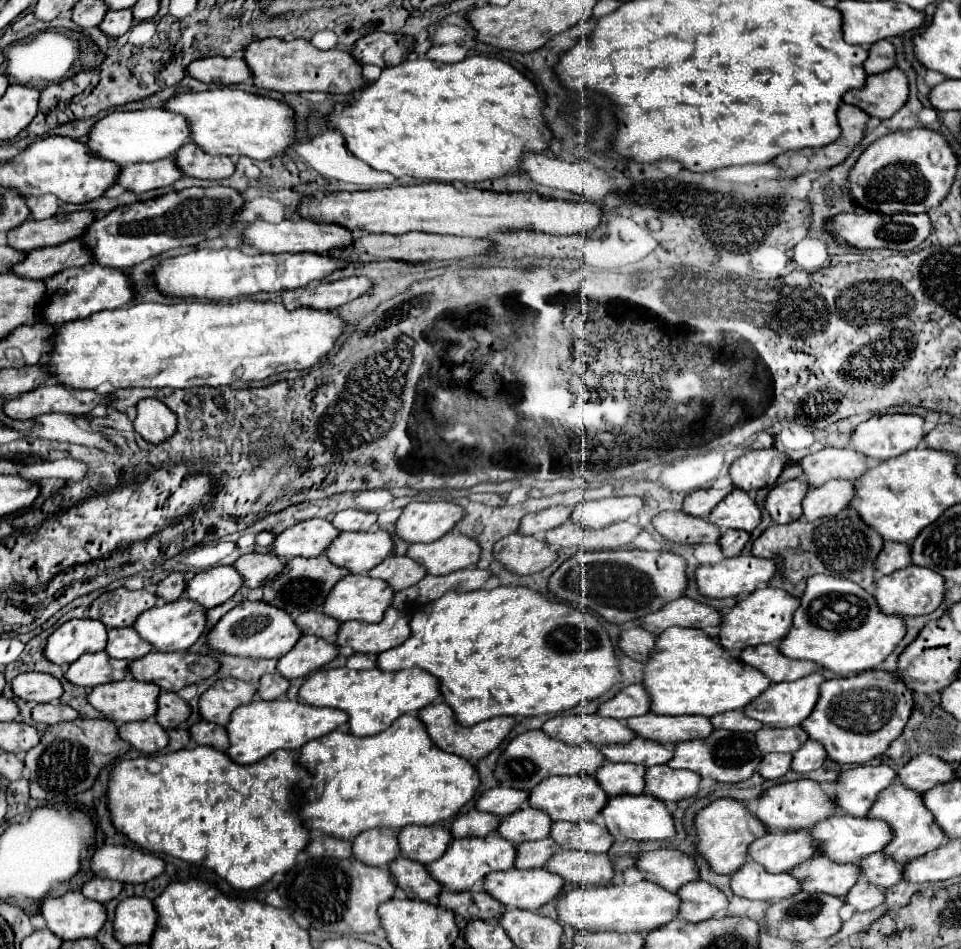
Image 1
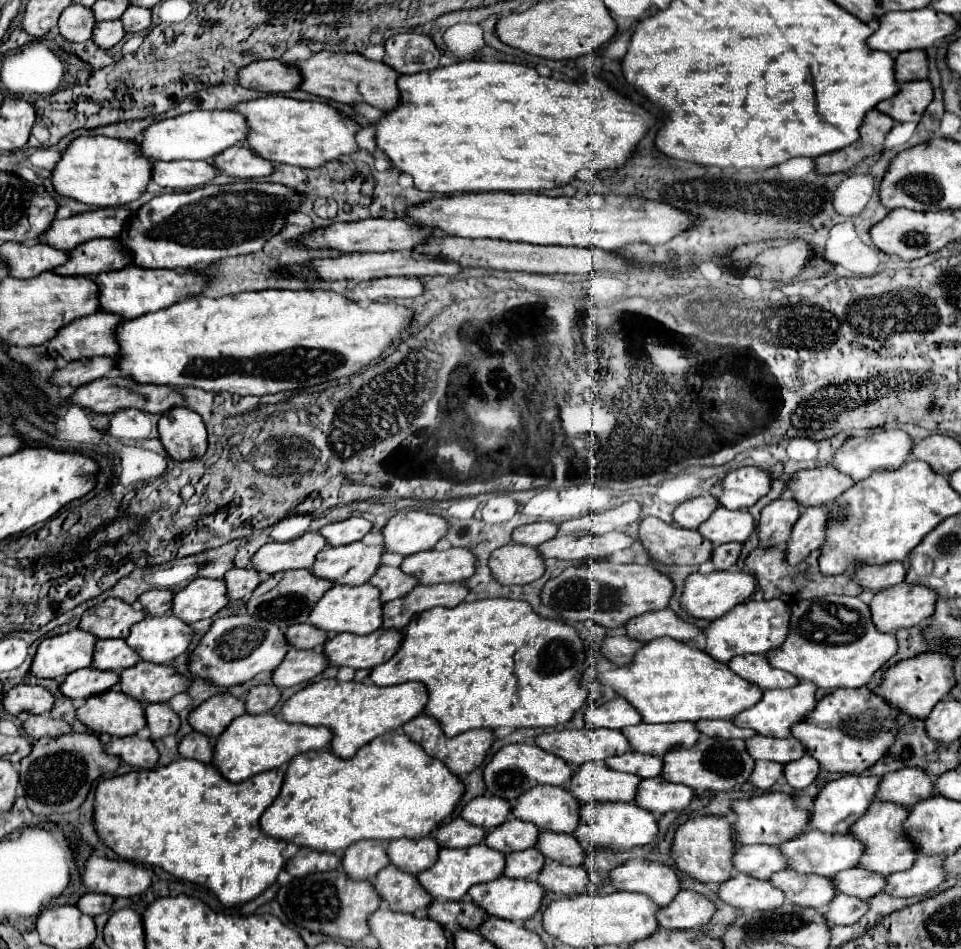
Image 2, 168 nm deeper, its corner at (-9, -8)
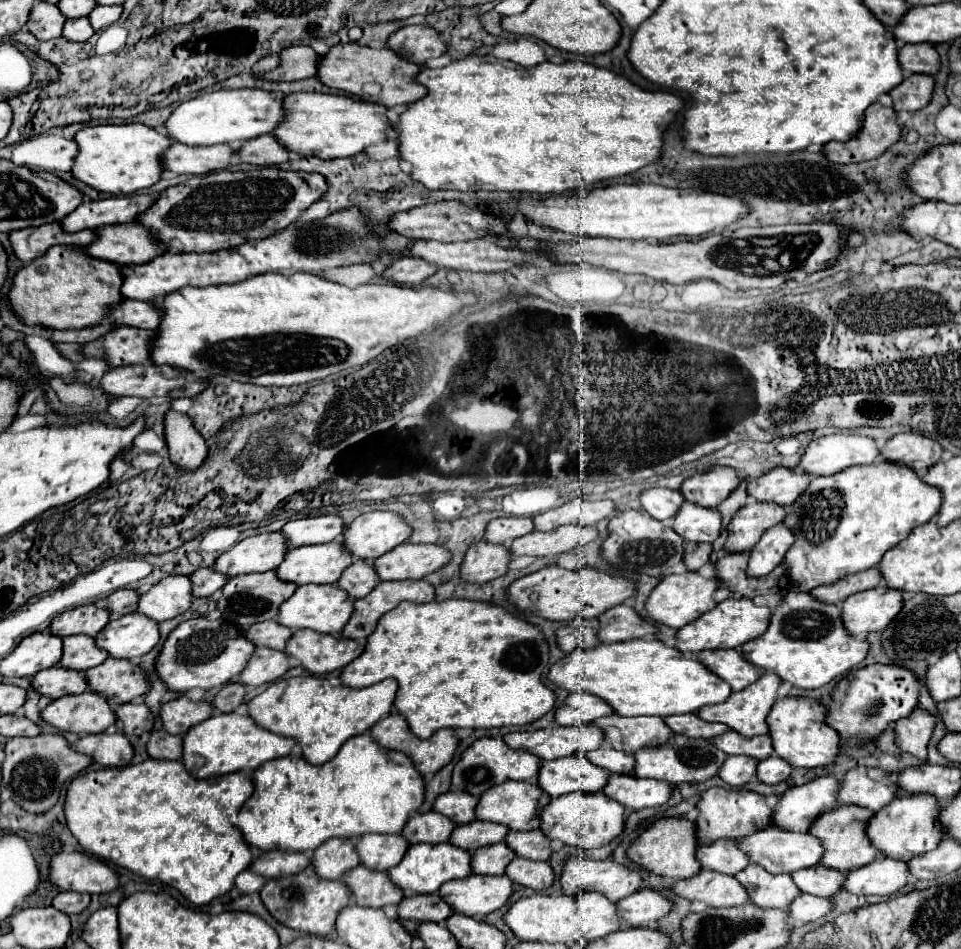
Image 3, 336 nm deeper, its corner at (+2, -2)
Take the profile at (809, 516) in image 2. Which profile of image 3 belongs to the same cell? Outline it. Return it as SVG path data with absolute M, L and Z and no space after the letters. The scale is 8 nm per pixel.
M783 524L769 528L755 544L755 548L749 552L747 574L751 578L769 574L775 566L783 562L791 544L793 544L793 532L789 528L785 528Z

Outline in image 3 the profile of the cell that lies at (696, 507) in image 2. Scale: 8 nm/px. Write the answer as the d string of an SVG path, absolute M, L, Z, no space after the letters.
M657 486L645 488L639 500L641 500L643 510L661 522L669 522L677 514L681 504L685 502L681 492L675 492L669 488L657 488Z

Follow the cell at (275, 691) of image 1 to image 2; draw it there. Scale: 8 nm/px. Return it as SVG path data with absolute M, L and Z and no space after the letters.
M258 684L246 696L246 710L250 714L270 712L280 700L280 688L274 684Z

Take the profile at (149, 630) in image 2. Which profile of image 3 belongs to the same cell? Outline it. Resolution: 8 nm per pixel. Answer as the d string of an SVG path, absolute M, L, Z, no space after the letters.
M143 614L119 616L95 636L95 644L111 658L139 658L159 642L157 622Z

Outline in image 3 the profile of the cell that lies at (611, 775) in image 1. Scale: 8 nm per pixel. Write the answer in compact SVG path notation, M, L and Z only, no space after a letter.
M565 756L549 762L541 762L537 774L537 786L551 798L569 792L599 792L607 784L609 772L579 758Z

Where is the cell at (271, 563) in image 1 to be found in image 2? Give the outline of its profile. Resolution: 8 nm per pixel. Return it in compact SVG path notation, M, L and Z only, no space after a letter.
M234 568L226 572L224 582L228 586L230 600L242 600L242 598L248 598L254 592L254 588L258 588L262 578L260 578L260 572L254 568Z

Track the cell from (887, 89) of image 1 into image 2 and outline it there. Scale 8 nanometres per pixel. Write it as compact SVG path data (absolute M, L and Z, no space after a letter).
M914 80L900 84L900 90L876 104L876 110L892 116L896 122L918 122L926 106L932 102L932 86L928 80Z

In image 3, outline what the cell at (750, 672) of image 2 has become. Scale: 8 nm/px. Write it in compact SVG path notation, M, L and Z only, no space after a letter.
M703 650L697 654L697 660L723 678L733 690L743 690L761 676L761 670L751 662L747 664L739 650Z

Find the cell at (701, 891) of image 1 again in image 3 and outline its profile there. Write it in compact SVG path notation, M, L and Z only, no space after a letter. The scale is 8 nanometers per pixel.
M639 888L635 894L615 902L615 906L619 906L619 918L629 928L653 928L673 908L665 896L651 888Z

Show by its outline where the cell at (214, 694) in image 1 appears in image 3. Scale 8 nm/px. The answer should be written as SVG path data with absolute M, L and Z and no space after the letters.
M179 696L171 702L165 702L159 710L163 730L179 736L183 736L183 732L187 732L191 726L207 720L211 714L213 708L209 702L191 702L187 696Z

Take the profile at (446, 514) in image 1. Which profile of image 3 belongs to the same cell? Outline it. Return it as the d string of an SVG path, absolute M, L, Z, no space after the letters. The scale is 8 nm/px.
M367 512L345 526L343 548L357 558L375 560L409 536L411 528L395 512Z

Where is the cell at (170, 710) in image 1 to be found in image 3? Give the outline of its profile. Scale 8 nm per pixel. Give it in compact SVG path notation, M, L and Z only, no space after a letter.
M123 704L115 710L115 716L123 722L123 732L127 736L141 736L153 726L153 716L145 704Z

